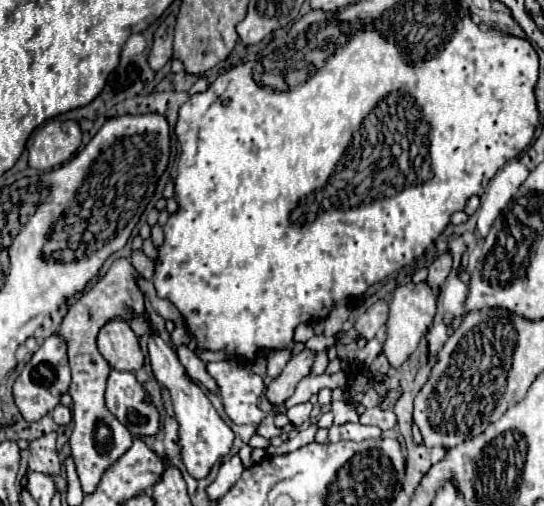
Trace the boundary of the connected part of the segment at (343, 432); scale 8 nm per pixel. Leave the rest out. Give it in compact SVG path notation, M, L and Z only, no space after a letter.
M342 424L332 426L328 434L328 442L340 442L340 440L366 440L366 438L380 438L382 430L378 426L362 426L362 424Z

